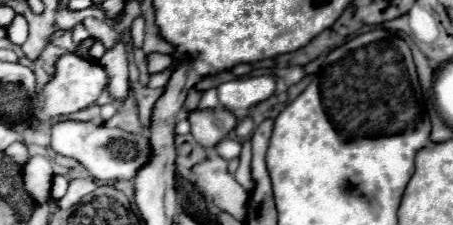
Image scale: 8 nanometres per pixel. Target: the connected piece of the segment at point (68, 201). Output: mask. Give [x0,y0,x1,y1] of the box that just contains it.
[58,179,88,209]

